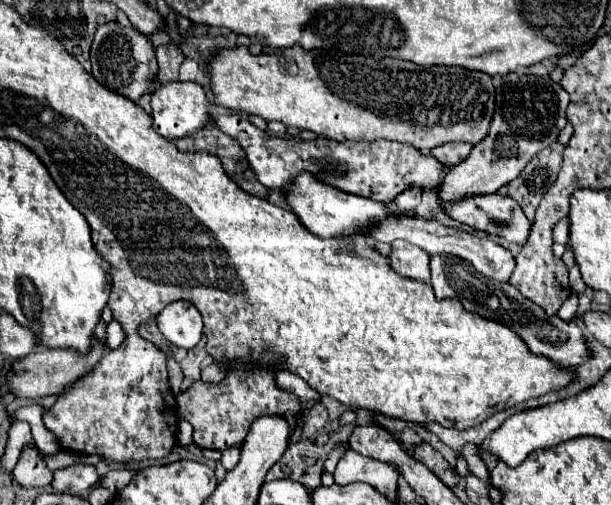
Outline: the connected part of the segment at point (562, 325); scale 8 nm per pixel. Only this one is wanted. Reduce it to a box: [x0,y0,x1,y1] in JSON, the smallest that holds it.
[430,255,592,367]

